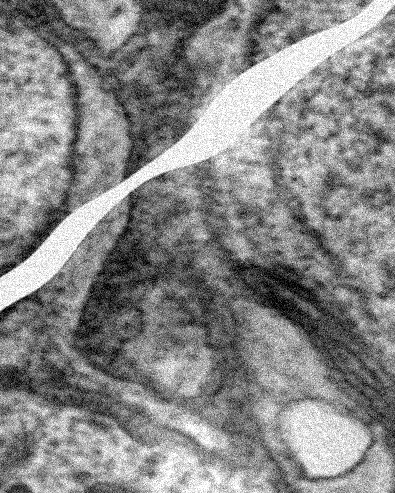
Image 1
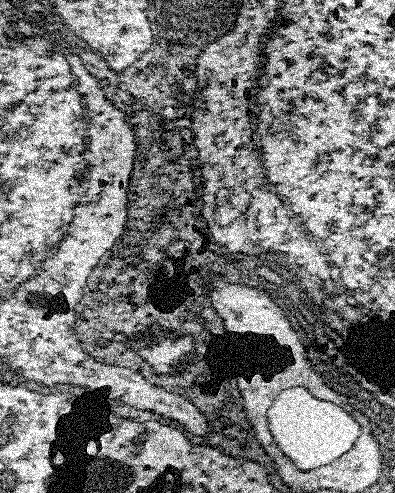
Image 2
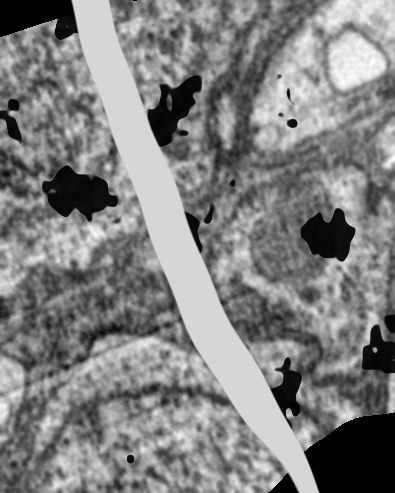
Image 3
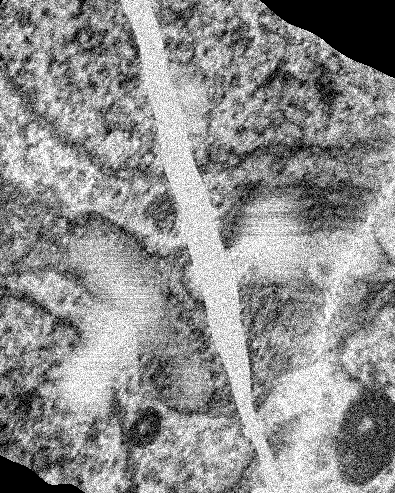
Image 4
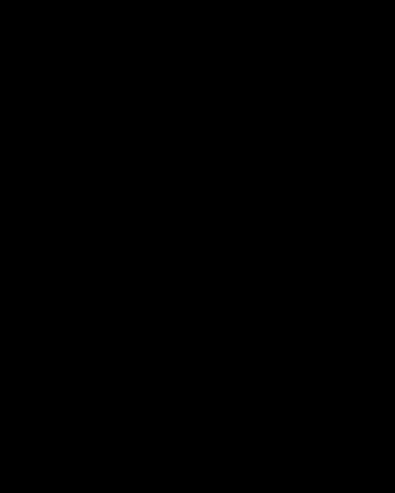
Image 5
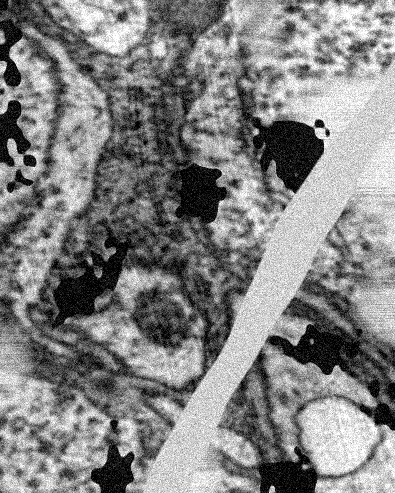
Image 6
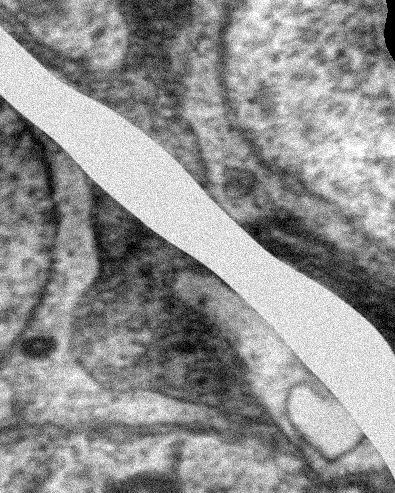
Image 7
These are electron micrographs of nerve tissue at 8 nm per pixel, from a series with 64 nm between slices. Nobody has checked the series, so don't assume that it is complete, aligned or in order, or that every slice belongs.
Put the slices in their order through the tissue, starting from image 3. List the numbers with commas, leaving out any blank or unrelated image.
3, 6, 1, 2, 7, 4

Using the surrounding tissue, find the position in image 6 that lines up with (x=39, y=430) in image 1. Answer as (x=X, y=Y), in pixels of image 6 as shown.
(x=6, y=404)

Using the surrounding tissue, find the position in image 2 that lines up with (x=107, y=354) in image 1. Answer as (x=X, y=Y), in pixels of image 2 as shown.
(x=98, y=343)

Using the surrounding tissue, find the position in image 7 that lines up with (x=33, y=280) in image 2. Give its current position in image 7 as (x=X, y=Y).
(x=26, y=330)

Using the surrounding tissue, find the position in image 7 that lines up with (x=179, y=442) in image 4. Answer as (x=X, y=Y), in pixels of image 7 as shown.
(x=50, y=376)

